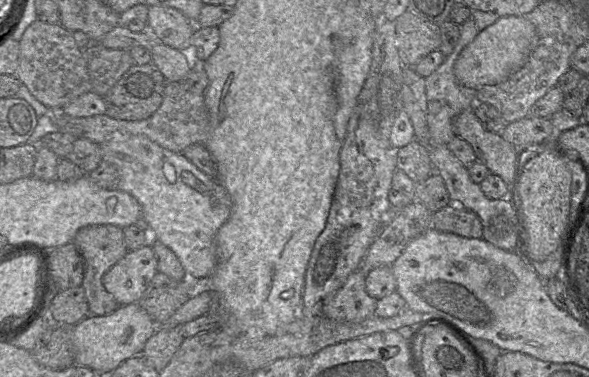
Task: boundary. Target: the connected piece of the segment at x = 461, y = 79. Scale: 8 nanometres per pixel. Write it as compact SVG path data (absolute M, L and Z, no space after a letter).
M503 16L492 25L479 31L458 56L453 72L457 81L466 87L480 89L505 81L518 71L536 46L535 26L525 16Z

